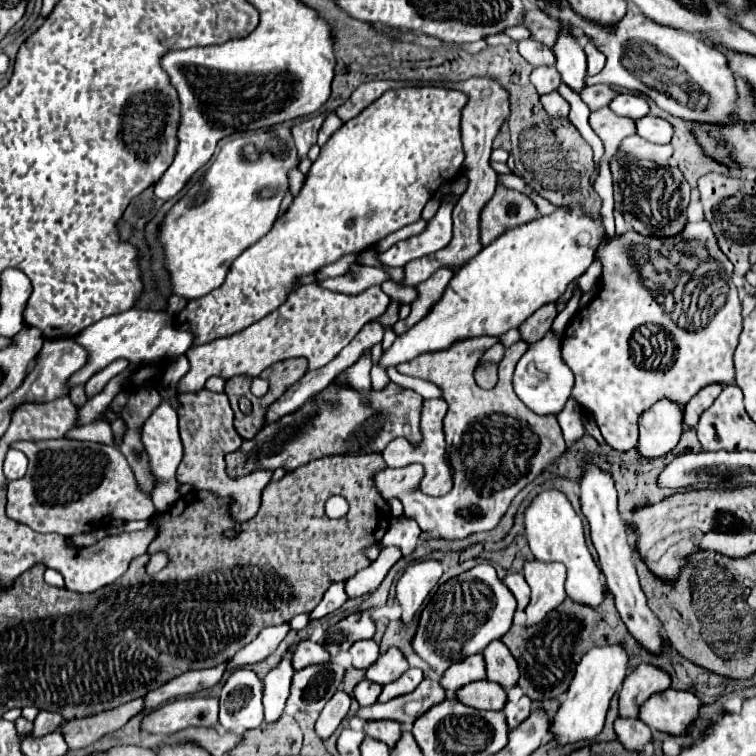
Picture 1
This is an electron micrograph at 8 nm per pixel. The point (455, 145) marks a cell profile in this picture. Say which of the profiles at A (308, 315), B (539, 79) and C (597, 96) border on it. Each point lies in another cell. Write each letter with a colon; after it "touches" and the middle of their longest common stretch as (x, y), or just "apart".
A: touches (249, 325)
B: apart
C: apart

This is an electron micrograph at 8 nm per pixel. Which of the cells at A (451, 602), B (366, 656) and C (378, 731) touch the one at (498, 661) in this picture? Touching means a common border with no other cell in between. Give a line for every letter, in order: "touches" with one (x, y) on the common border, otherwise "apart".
A: touches (489, 643)
B: apart
C: apart

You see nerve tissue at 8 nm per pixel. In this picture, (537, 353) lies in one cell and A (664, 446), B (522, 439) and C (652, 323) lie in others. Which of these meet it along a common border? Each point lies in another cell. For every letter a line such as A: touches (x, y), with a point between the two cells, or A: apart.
A: apart
B: touches (517, 395)
C: touches (567, 366)

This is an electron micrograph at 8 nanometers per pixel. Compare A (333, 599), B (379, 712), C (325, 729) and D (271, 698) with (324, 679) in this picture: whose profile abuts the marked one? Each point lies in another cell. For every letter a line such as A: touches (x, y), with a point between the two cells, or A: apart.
A: apart
B: apart
C: touches (330, 698)
D: touches (290, 687)

